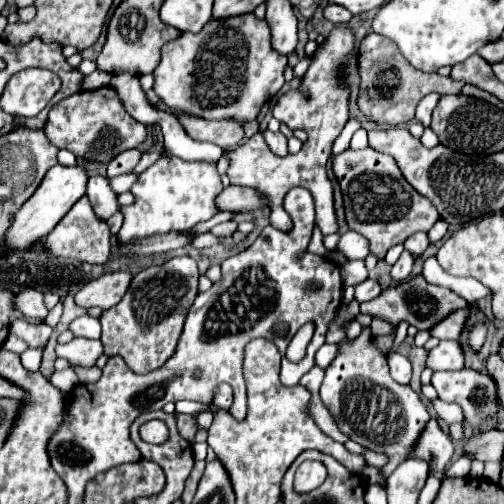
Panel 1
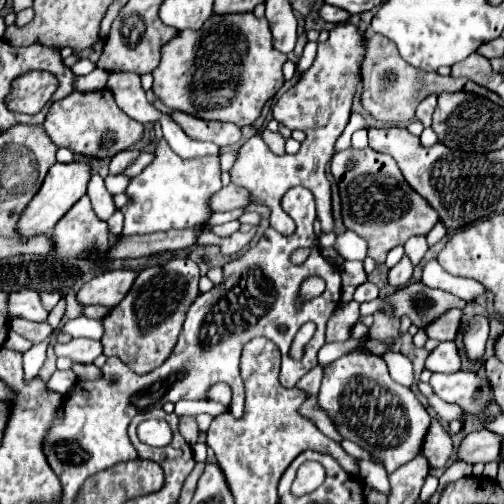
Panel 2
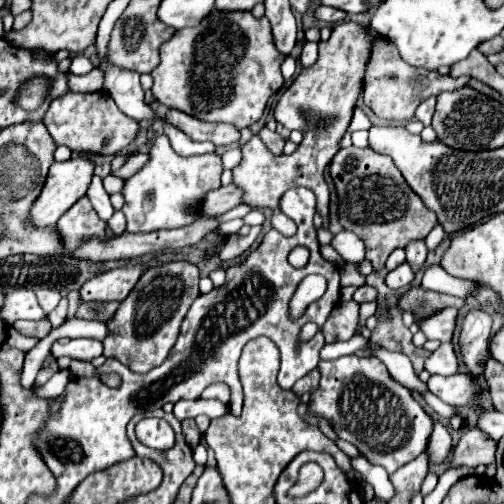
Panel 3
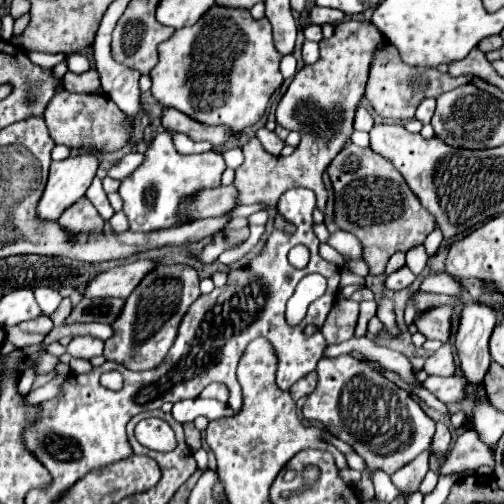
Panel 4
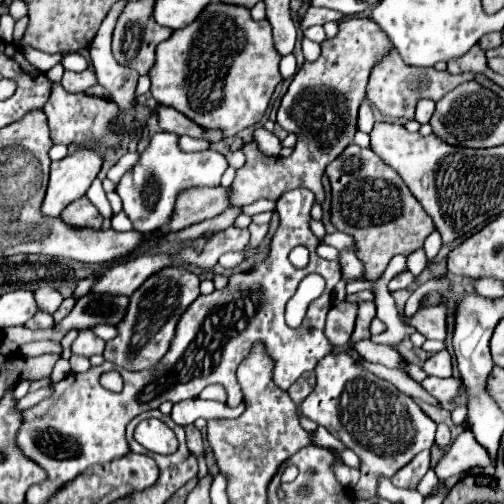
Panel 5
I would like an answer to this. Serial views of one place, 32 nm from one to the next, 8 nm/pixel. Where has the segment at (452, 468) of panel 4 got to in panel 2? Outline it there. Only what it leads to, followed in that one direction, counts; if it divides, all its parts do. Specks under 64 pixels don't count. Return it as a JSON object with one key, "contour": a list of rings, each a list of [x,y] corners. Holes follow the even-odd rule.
{"contour":[[[474,430],[464,436],[456,450],[456,460],[468,464],[488,464],[496,462],[500,454],[500,440],[502,436],[492,436],[488,430]]]}

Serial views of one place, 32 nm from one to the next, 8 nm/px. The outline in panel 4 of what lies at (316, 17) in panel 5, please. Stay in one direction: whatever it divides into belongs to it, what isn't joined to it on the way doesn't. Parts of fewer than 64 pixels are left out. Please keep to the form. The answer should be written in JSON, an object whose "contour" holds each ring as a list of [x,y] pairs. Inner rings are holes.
{"contour":[[[314,6],[314,8],[310,8],[310,12],[308,12],[308,18],[306,18],[306,24],[326,24],[326,22],[330,22],[330,24],[336,24],[336,22],[340,22],[340,20],[344,20],[344,12],[336,12],[336,10],[332,10],[332,8],[318,8],[318,6]]]}

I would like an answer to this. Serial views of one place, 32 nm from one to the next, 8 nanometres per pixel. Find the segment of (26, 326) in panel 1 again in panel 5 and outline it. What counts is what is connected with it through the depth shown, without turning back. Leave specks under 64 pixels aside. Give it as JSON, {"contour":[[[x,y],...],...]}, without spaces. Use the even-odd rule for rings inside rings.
{"contour":[[[40,308],[40,310],[36,312],[35,316],[26,322],[25,326],[32,330],[36,330],[50,328],[52,324],[54,324],[52,314],[48,314],[48,312],[44,312],[44,310]]]}

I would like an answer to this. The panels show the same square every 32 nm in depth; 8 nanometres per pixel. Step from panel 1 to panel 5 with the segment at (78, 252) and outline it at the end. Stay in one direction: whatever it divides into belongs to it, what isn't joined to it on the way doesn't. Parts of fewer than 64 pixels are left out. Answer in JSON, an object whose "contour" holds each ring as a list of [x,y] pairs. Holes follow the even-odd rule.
{"contour":[[[82,196],[80,200],[70,202],[64,210],[62,210],[62,220],[72,224],[72,226],[84,226],[84,228],[102,228],[102,216],[98,212],[98,208],[86,198]]]}

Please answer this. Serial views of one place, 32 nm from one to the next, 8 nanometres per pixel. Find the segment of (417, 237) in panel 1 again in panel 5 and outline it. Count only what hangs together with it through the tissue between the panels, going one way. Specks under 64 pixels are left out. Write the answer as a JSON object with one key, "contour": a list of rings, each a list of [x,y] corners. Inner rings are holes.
{"contour":[[[416,250],[414,254],[408,256],[408,270],[410,270],[414,276],[420,276],[426,266],[428,266],[428,260],[426,260],[424,250]]]}

